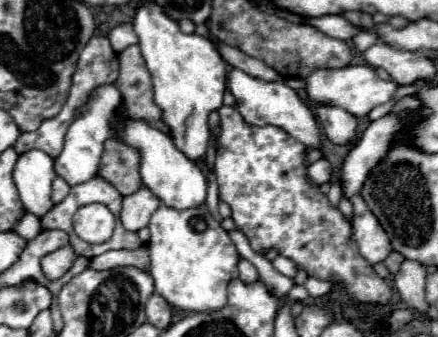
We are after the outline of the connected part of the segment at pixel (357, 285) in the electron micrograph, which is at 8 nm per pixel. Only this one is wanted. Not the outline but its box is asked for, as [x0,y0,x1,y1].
[214,105,392,303]

